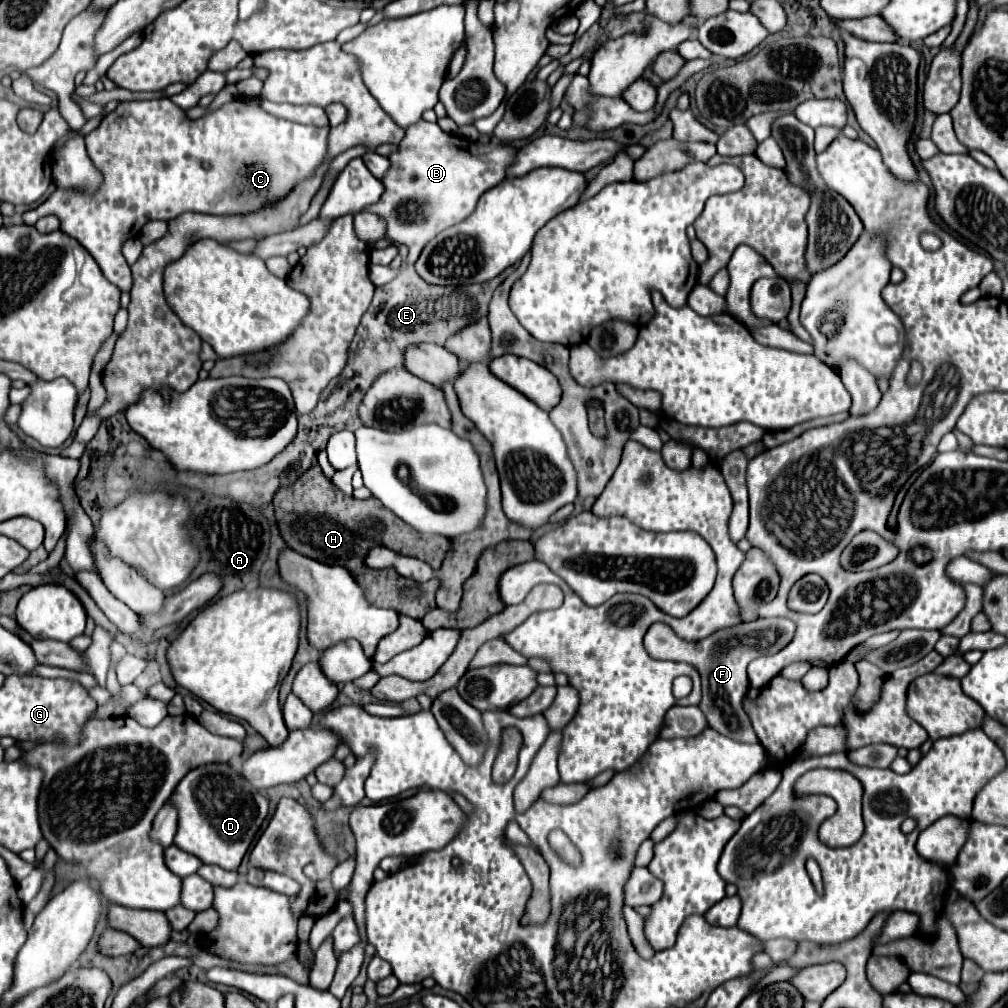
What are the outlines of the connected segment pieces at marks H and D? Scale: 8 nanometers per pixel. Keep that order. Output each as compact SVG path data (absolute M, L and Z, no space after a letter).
M312 466L304 476L300 476L294 484L294 500L292 500L292 486L282 488L274 496L274 510L276 520L280 526L280 534L286 540L286 544L322 564L338 564L352 572L352 576L360 582L360 586L366 592L366 598L374 606L392 608L400 614L412 616L416 620L422 620L426 612L436 608L436 590L440 588L440 580L432 578L422 584L424 594L420 598L402 598L400 588L406 586L406 578L396 574L392 568L388 570L374 570L368 568L364 558L370 552L370 548L386 546L398 554L414 556L418 560L424 560L434 570L438 570L450 552L450 540L442 536L424 536L412 530L406 522L396 518L388 508L382 506L380 500L368 498L368 500L356 500L350 496L344 496L320 470L320 466Z
M228 764L194 768L176 786L170 802L174 802L180 814L174 844L198 856L204 864L214 864L224 870L238 870L268 814L268 800Z

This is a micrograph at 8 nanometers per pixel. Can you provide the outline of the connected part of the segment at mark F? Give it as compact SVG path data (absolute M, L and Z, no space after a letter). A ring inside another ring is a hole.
M766 618L766 620L744 622L734 628L740 628L740 630L718 630L700 642L684 642L674 634L674 630L668 624L656 622L646 632L644 646L648 654L656 660L690 662L700 670L702 700L698 706L704 712L710 728L738 742L758 742L756 732L742 708L742 700L750 688L746 666L750 660L768 652L780 652L788 642L792 642L796 634L796 624L788 618Z

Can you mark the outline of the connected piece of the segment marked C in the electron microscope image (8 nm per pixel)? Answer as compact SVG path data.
M240 96L224 104L212 114L198 120L186 118L184 110L178 108L170 98L144 100L144 102L120 102L96 130L86 136L86 148L92 162L102 170L104 182L98 194L92 198L76 194L74 190L60 190L42 202L38 208L22 214L24 224L36 224L42 216L56 216L60 230L76 238L98 262L104 276L120 290L130 290L132 276L120 248L128 238L138 236L140 228L150 220L174 220L184 212L202 212L216 216L250 214L266 206L276 206L284 200L296 184L312 178L312 174L328 158L328 132L330 126L304 126L290 120L276 118Z

